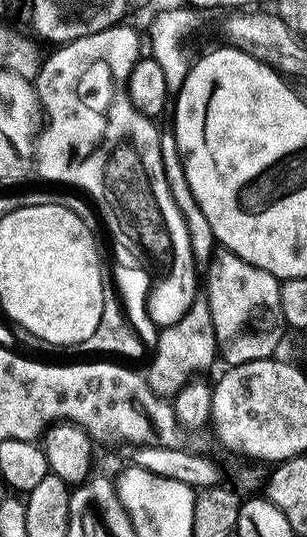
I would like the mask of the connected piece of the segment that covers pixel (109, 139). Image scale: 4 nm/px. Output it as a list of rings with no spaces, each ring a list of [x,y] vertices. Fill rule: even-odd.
[[[116,25],[109,29],[101,29],[101,33],[89,33],[89,37],[77,37],[73,41],[56,46],[55,51],[51,56],[44,58],[39,65],[39,72],[33,79],[33,88],[35,90],[35,98],[38,100],[42,114],[45,116],[45,122],[42,124],[41,130],[38,132],[33,148],[33,171],[40,175],[43,179],[48,179],[48,184],[63,185],[59,183],[68,183],[68,188],[78,189],[84,196],[89,197],[90,202],[94,204],[97,211],[103,214],[103,219],[107,223],[112,223],[115,226],[115,231],[119,234],[119,239],[123,243],[135,242],[141,250],[147,254],[147,259],[151,262],[149,264],[150,274],[153,276],[150,295],[147,298],[147,314],[159,329],[173,325],[179,318],[181,318],[191,304],[197,298],[195,292],[195,270],[197,264],[195,261],[195,254],[189,245],[189,229],[185,225],[185,217],[181,213],[181,209],[177,205],[177,201],[173,197],[173,193],[169,189],[169,181],[165,177],[165,165],[161,161],[161,141],[159,140],[160,128],[155,127],[156,120],[150,115],[143,115],[135,107],[131,100],[131,93],[127,88],[133,67],[141,58],[141,51],[139,51],[139,35],[133,28],[128,25]]]

